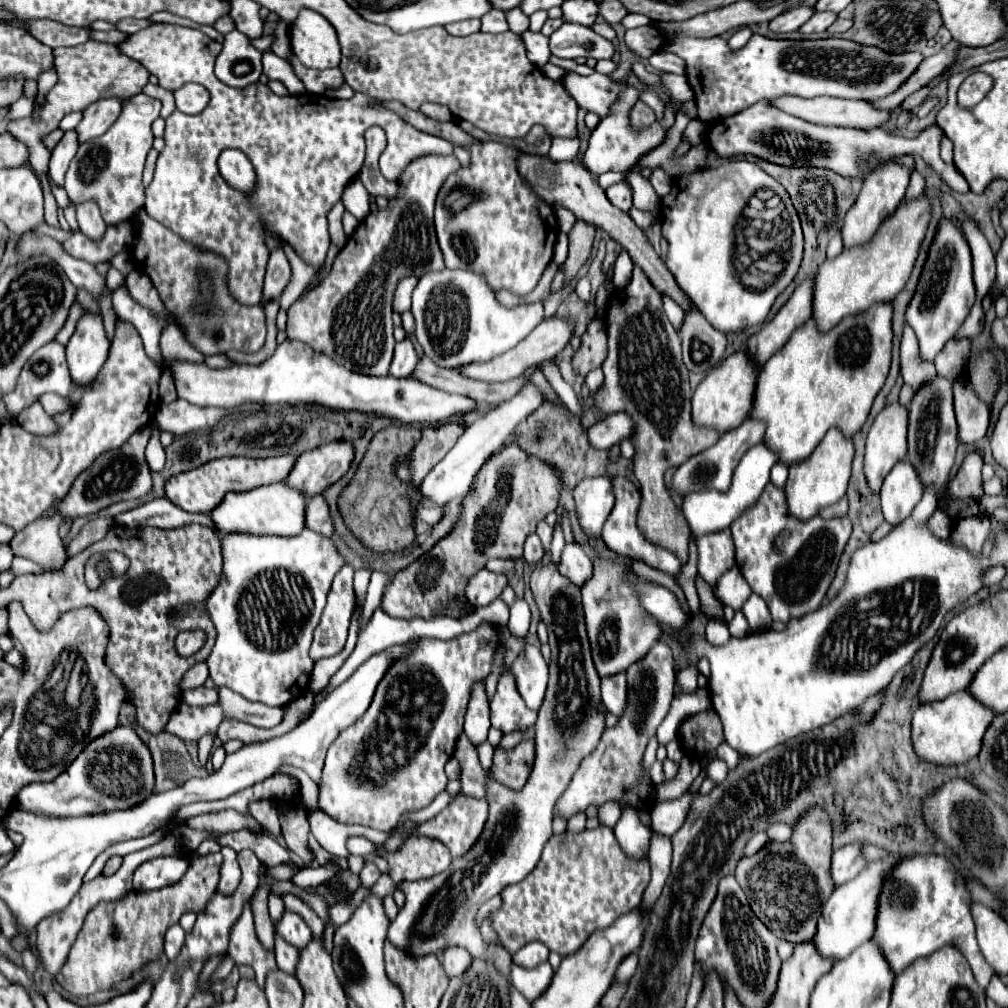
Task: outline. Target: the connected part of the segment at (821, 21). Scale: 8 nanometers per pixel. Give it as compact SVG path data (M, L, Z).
M816 12L816 14L800 28L800 32L806 34L806 36L816 36L816 34L824 32L836 18L838 18L838 14L834 14L834 12Z

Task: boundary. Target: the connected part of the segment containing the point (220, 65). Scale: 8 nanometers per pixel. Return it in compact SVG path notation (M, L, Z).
M238 30L226 34L224 48L216 58L216 78L232 88L256 84L262 74L262 52L258 52Z

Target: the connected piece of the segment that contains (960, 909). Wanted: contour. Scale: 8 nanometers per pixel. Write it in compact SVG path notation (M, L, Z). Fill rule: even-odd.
M926 854L926 856L906 856L896 868L894 872L886 878L884 890L882 890L882 900L880 900L880 910L878 910L878 920L876 920L876 934L874 938L880 942L880 948L886 956L886 960L890 962L890 968L900 974L904 968L908 968L916 958L926 958L932 952L940 950L946 944L954 944L968 960L968 964L972 966L974 978L980 984L980 988L986 988L990 984L990 978L994 976L994 970L990 964L984 962L984 956L978 948L976 942L976 928L974 928L974 920L972 920L972 908L974 900L966 888L966 878L954 868L952 862L948 862L948 858L940 856L940 854Z

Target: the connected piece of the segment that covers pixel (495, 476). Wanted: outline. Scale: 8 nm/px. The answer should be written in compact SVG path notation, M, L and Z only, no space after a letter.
M516 444L506 446L482 466L476 490L464 500L460 524L428 554L392 578L380 610L394 618L434 618L450 598L464 594L466 582L490 558L520 558L526 536L536 532L536 524L558 508L560 492L562 478L554 466L528 456Z

